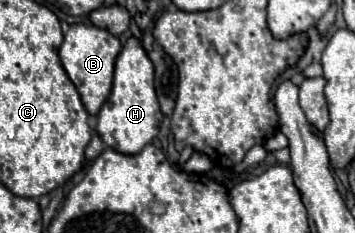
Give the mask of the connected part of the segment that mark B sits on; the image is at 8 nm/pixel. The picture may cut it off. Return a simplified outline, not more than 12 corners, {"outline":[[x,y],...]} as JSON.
{"outline":[[74,24],[62,66],[92,116],[110,96],[122,44]]}

